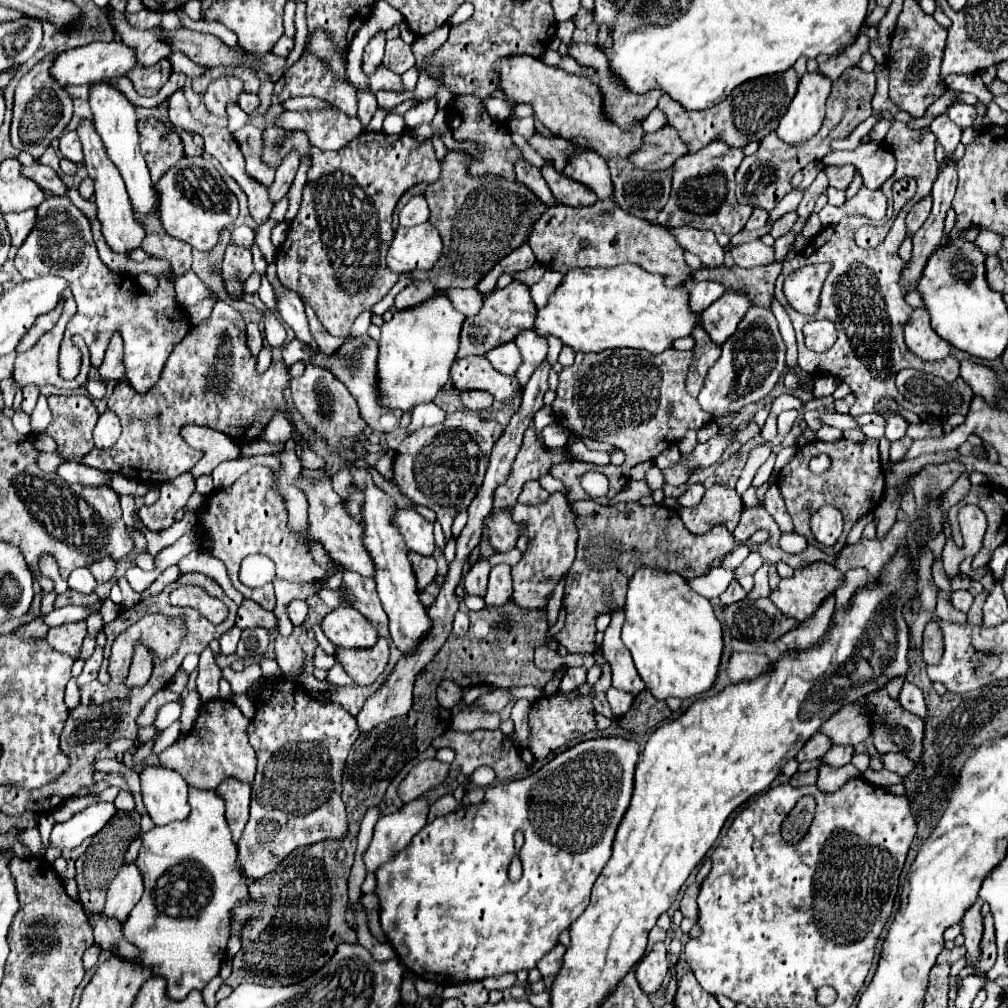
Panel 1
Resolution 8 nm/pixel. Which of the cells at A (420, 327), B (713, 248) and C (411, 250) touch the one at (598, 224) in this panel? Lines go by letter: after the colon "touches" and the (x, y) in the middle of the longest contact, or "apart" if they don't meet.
A: apart
B: touches (675, 238)
C: apart

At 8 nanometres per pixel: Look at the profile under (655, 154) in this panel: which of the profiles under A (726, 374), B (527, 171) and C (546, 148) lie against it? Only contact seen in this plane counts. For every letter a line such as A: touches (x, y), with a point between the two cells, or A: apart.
A: apart
B: apart
C: apart

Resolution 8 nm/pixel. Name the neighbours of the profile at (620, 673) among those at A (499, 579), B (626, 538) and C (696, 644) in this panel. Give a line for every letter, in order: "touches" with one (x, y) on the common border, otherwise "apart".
A: apart
B: touches (614, 604)
C: touches (629, 650)

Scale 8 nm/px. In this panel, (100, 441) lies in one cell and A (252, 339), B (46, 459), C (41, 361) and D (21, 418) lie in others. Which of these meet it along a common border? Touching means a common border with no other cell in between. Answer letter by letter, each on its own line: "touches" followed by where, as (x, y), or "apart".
A: apart
B: apart
C: apart
D: apart

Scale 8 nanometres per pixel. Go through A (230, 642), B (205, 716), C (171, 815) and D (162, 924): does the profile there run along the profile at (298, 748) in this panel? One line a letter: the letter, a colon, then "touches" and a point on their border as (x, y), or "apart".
A: apart
B: touches (253, 749)
C: apart
D: touches (238, 864)

